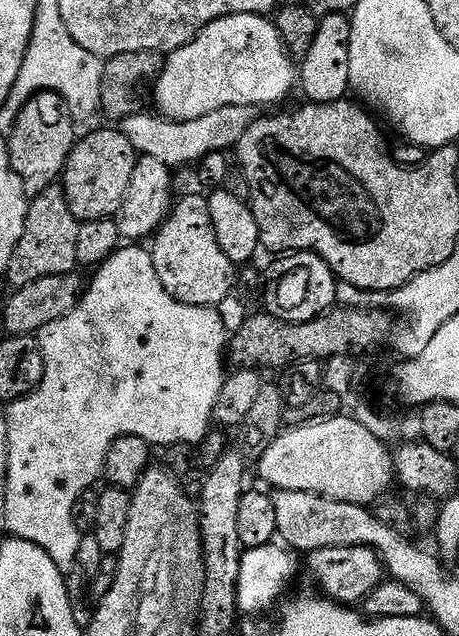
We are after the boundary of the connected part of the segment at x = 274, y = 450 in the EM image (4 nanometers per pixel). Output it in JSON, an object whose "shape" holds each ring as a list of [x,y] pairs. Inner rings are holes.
{"shape":[[[341,415],[325,421],[312,421],[308,425],[285,428],[259,459],[258,468],[261,479],[272,485],[273,490],[302,491],[342,503],[372,507],[389,492],[387,489],[396,481],[394,453],[384,445],[387,444],[381,438],[375,437],[354,418]]]}

